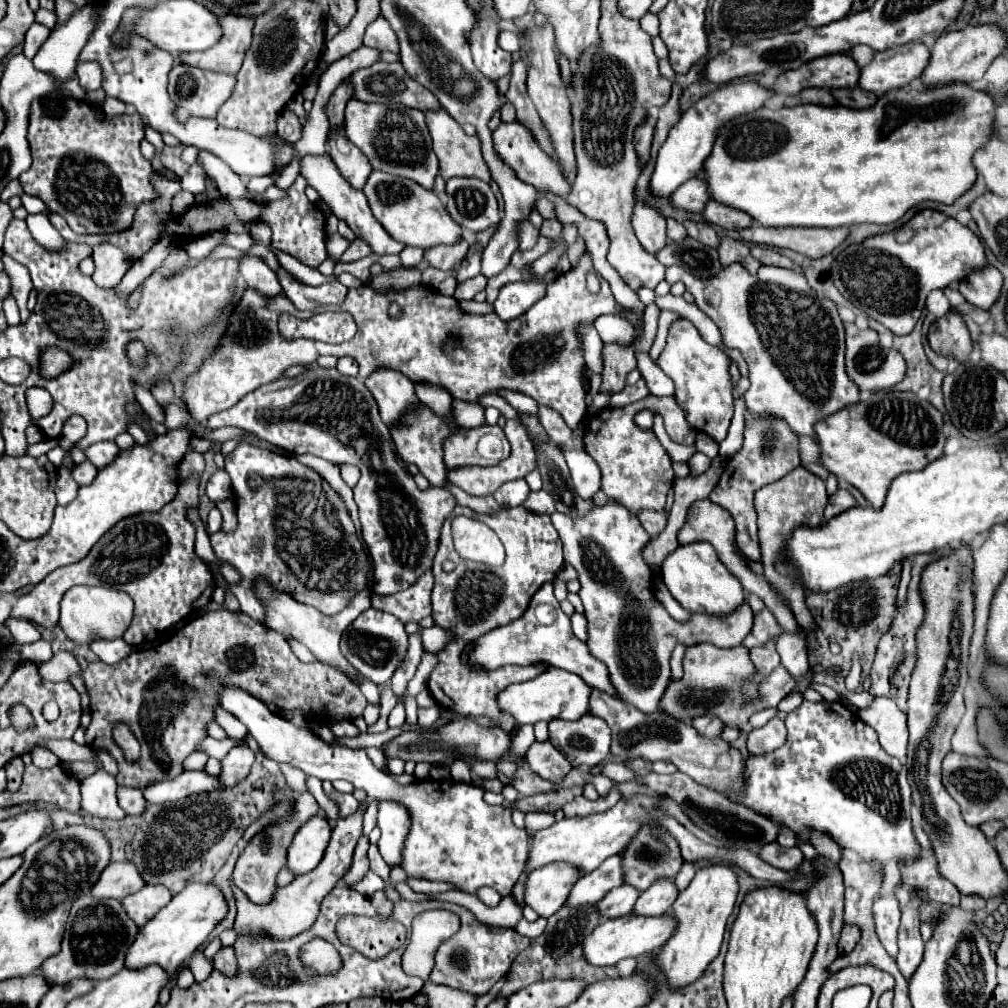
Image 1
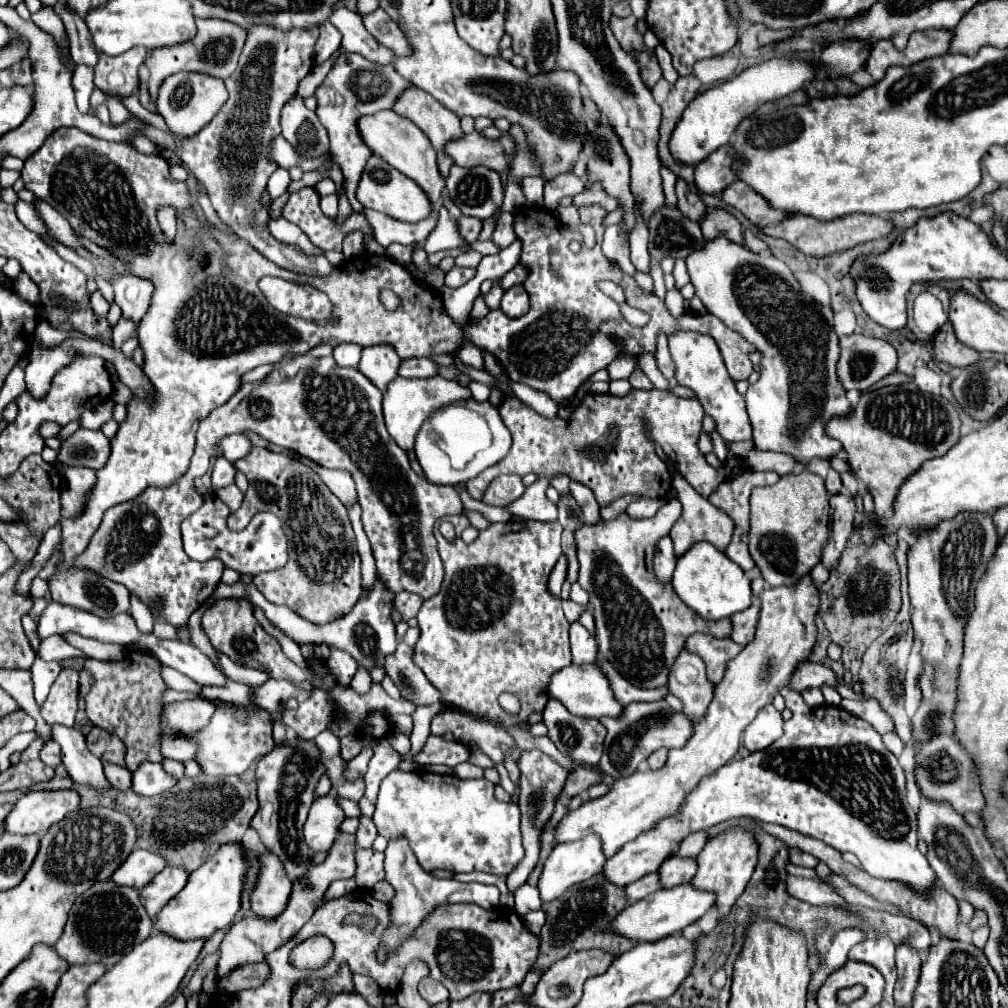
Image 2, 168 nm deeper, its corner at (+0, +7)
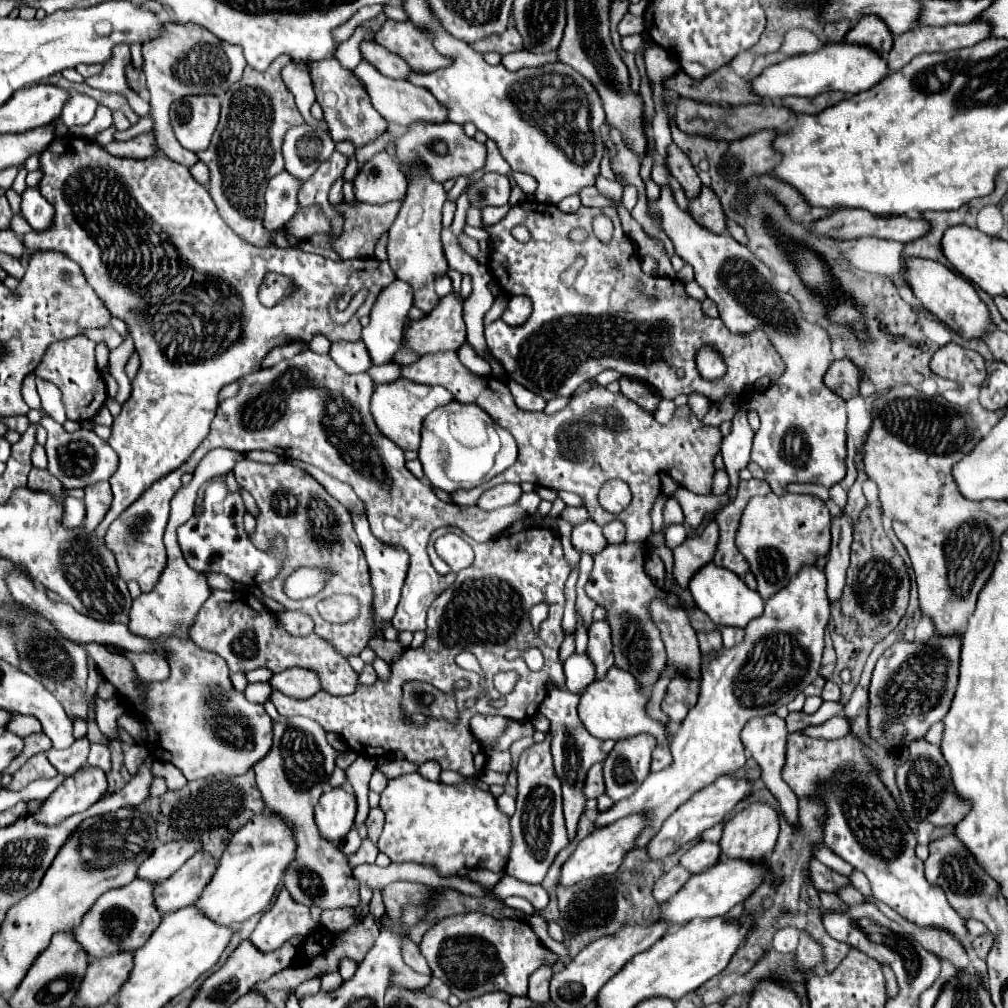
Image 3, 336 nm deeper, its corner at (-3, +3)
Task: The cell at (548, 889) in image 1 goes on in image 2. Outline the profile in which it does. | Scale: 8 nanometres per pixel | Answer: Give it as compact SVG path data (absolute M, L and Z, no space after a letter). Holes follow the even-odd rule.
M589 835L585 839L579 839L579 841L573 841L573 843L559 843L547 857L545 865L543 865L543 871L541 871L541 877L539 877L539 883L537 883L537 889L539 889L539 895L541 895L541 901L543 903L549 903L551 899L559 899L563 895L563 891L567 891L569 887L573 887L575 883L581 883L593 875L597 875L605 863L605 855L601 853L601 841L599 837L595 835Z

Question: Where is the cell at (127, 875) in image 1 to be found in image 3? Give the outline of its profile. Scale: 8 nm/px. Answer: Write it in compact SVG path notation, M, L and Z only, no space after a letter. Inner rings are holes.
M166 843L160 845L138 869L140 879L150 879L154 883L168 879L176 873L194 853L198 851L198 843Z

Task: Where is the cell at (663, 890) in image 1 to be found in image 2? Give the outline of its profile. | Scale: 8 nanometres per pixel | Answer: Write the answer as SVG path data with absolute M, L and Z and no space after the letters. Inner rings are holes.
M677 855L667 857L661 867L659 867L659 879L661 879L661 887L669 889L669 887L677 887L683 881L689 883L691 877L695 875L697 867L695 867L695 859L681 859Z

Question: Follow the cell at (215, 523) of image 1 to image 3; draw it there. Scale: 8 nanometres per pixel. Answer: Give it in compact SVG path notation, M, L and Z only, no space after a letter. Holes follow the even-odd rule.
M224 481L210 483L204 493L202 513L192 515L182 527L178 527L178 545L186 563L202 573L224 573L242 585L260 585L274 579L286 558L285 540L277 536L273 541L274 548L269 553L256 549L244 531L244 515L246 507L240 491L228 491Z

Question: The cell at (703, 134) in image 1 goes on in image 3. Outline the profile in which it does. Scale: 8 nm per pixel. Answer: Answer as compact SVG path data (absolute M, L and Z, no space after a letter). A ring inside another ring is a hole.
M828 41L822 49L814 53L804 53L798 57L788 57L778 65L764 69L760 77L752 81L752 91L766 101L778 101L786 95L800 95L800 97L814 97L824 91L842 91L842 93L862 93L874 85L878 85L890 69L886 67L886 59L866 45L854 43L832 43Z

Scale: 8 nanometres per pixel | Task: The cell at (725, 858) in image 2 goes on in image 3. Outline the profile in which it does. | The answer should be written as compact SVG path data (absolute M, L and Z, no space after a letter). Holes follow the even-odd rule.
M752 803L738 811L726 825L724 825L724 835L720 839L722 855L728 859L764 859L764 855L770 855L774 849L774 843L778 839L780 831L780 815L778 809L768 805L768 803Z

